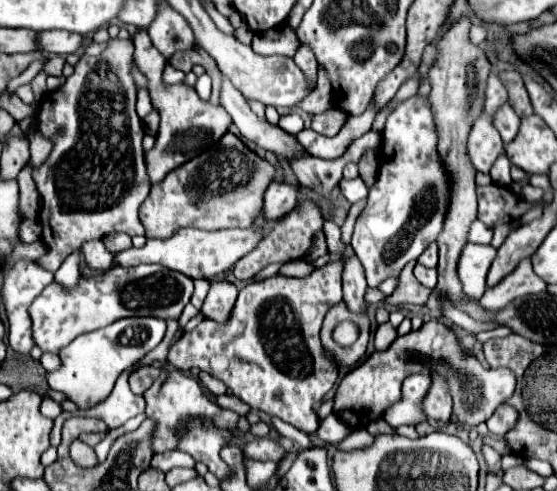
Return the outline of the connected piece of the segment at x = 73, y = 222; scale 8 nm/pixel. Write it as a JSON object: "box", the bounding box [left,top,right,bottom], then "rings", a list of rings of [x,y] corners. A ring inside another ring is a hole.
{"box":[33,37,151,271],"rings":[[[119,37],[109,39],[105,51],[99,57],[83,55],[75,65],[75,73],[67,81],[47,93],[37,107],[35,129],[47,137],[55,139],[55,145],[39,169],[33,169],[33,181],[43,199],[39,211],[39,223],[43,227],[43,245],[45,255],[35,263],[47,271],[57,271],[61,263],[75,251],[81,249],[85,241],[103,239],[109,233],[123,231],[127,235],[145,235],[143,223],[139,221],[139,207],[147,199],[151,185],[147,183],[145,157],[141,139],[145,135],[143,121],[135,113],[135,95],[137,87],[131,79],[131,61],[133,61],[133,43],[131,39],[123,41]]]}

